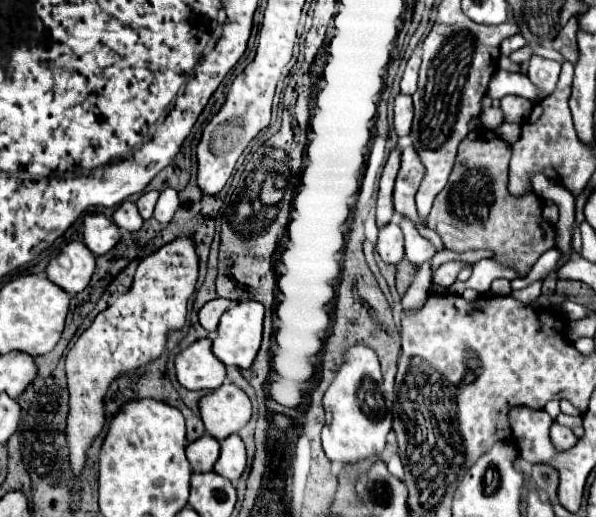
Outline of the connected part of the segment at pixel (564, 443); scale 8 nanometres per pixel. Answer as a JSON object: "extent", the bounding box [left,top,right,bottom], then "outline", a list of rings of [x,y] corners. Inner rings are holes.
{"extent":[551,423,579,451],"outline":[[[553,423],[551,425],[551,441],[553,441],[555,449],[565,451],[565,449],[571,449],[579,439],[575,437],[575,433],[569,427],[559,425],[559,423]]]}

